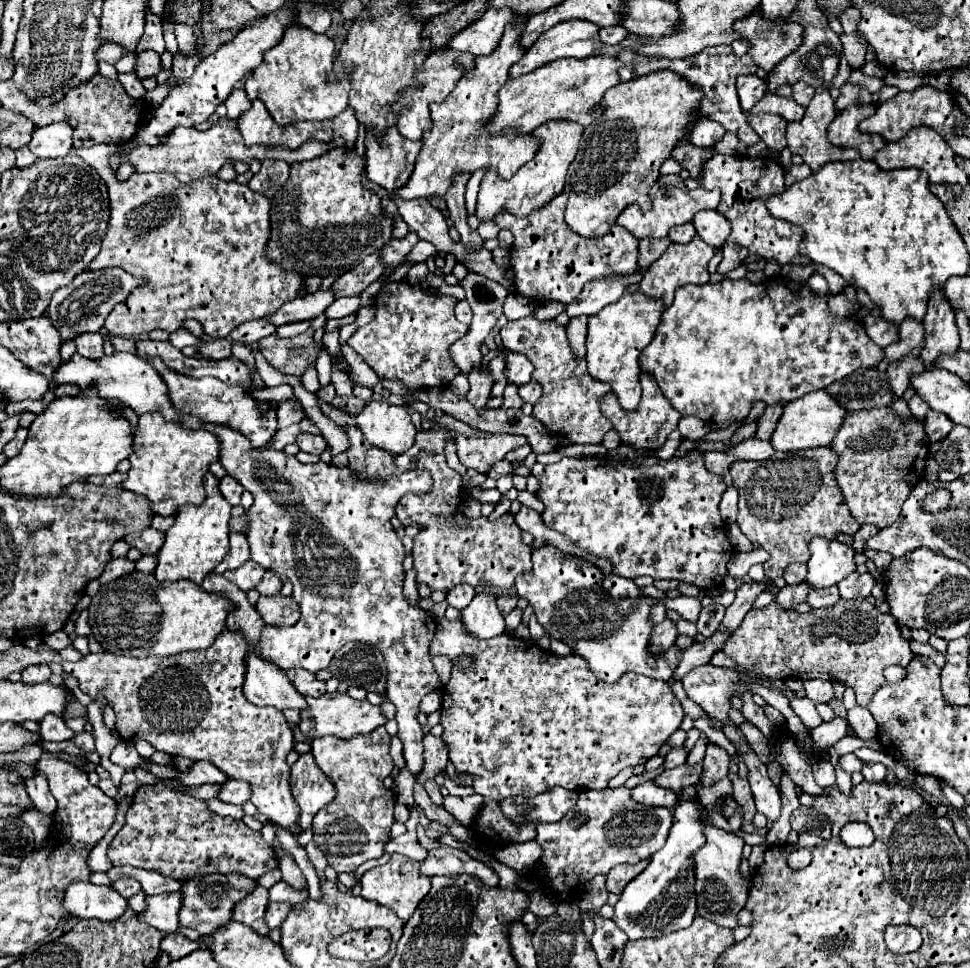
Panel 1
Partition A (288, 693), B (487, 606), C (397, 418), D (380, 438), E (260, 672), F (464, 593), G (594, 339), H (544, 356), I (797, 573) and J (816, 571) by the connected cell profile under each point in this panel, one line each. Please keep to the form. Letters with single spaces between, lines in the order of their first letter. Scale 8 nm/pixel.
A E
B
C D
F
G
H
I
J

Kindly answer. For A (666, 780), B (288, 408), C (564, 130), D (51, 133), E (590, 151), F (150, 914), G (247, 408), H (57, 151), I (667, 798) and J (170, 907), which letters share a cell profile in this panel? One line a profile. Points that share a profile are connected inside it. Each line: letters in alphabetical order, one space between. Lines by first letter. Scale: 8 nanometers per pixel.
A
B
C
D H
E
F J
G
I

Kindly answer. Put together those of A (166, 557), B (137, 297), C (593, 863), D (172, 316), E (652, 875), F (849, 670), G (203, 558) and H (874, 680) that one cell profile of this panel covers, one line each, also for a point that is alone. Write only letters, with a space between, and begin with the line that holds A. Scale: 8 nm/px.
A G
B D
C
E
F H

